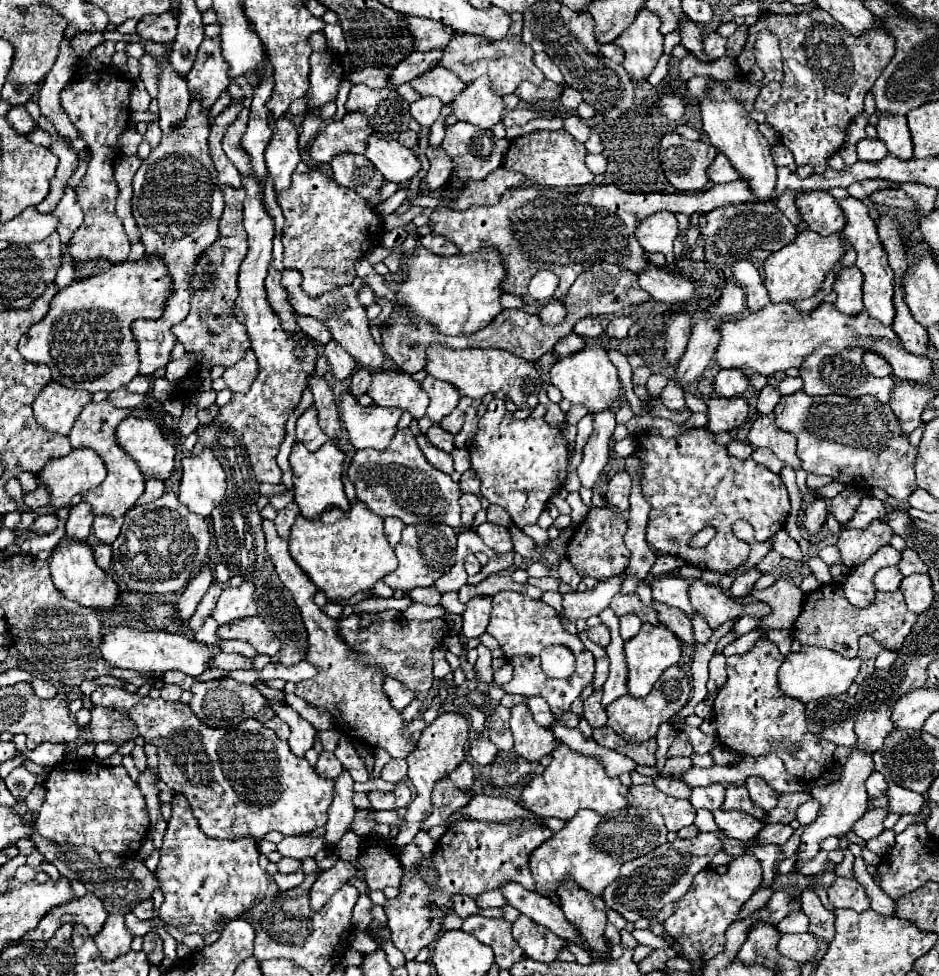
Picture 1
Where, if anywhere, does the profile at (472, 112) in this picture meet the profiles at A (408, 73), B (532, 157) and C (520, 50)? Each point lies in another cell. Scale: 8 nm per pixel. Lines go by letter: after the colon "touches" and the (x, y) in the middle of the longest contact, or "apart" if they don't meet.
A: apart
B: apart
C: touches (490, 83)

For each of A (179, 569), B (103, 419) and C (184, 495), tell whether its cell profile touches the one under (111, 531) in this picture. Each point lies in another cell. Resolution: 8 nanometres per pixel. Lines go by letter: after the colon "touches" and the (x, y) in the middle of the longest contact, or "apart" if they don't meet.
A: touches (119, 531)
B: touches (108, 516)
C: apart

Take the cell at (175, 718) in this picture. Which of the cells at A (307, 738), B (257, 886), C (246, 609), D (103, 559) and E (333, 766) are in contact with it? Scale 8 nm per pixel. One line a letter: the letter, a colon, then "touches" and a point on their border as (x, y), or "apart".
A: touches (292, 751)
B: touches (202, 829)
C: apart
D: apart
E: touches (322, 775)

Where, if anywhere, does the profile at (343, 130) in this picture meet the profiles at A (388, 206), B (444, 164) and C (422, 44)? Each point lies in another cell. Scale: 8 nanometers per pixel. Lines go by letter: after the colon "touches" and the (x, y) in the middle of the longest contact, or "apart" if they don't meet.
A: apart
B: apart
C: apart

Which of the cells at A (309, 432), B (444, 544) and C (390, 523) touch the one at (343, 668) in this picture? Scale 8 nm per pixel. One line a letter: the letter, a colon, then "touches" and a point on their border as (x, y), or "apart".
A: apart
B: apart
C: apart

